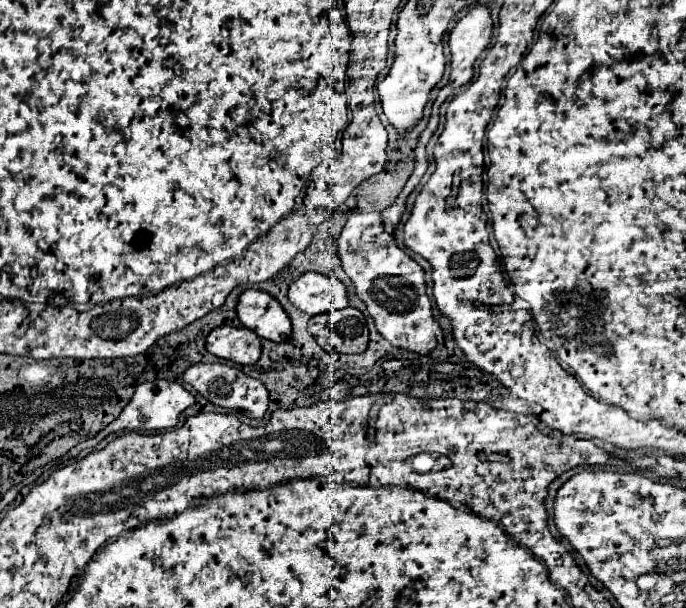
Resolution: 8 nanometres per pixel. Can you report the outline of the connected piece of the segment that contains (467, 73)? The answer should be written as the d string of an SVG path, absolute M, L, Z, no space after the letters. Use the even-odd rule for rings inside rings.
M480 5L470 9L452 29L450 33L450 89L460 89L474 77L474 63L480 53L488 47L492 37L494 21L490 17L490 9Z

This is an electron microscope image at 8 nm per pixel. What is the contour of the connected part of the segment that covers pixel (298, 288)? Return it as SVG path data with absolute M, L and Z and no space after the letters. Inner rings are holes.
M304 273L290 285L288 297L306 315L330 313L348 305L346 285L324 273Z

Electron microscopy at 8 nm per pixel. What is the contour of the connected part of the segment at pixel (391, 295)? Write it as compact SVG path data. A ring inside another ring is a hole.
M420 145L416 149L416 169L410 175L404 191L398 195L396 203L380 213L352 213L338 239L342 267L352 279L356 295L366 303L368 313L374 317L380 335L394 347L420 355L428 355L436 347L436 343L444 337L444 329L432 315L432 305L426 295L424 269L396 245L390 229L396 229L396 225L400 223L406 211L406 199L420 183L426 169L428 155L424 151L424 145Z

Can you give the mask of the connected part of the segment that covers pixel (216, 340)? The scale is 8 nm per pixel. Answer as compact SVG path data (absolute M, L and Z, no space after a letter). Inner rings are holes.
M224 325L208 335L206 349L238 365L254 365L260 359L260 337L246 327Z

